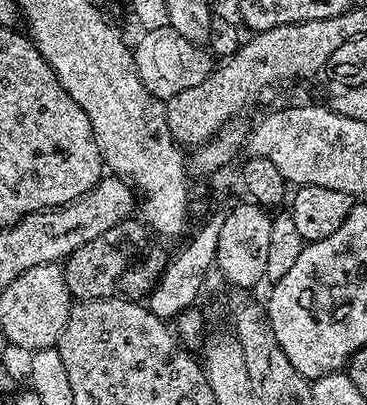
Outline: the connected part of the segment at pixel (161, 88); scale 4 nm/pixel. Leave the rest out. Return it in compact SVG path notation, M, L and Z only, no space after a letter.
M167 25L156 27L153 31L148 31L140 39L140 44L135 44L134 54L136 56L136 68L142 77L142 85L146 85L148 90L155 99L163 99L165 101L173 99L178 93L182 93L182 89L194 89L194 85L201 83L207 75L211 75L214 70L214 59L203 46L186 41L186 37L182 37L182 33L178 33Z

